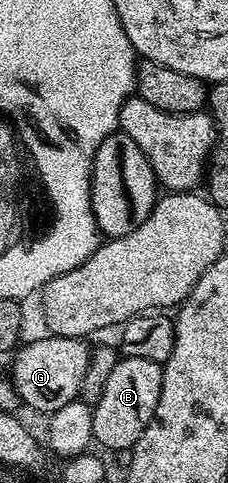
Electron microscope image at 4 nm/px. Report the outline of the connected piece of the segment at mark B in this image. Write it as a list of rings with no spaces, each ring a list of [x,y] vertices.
[[[122,356],[112,369],[104,392],[92,405],[93,439],[114,452],[125,453],[144,434],[148,422],[152,422],[152,414],[156,414],[156,406],[160,402],[160,386],[162,385],[162,365],[148,358],[132,358]]]

